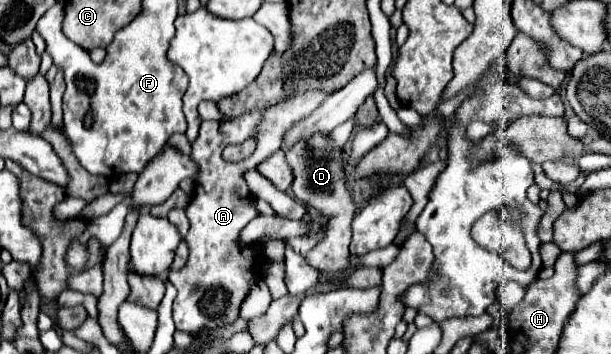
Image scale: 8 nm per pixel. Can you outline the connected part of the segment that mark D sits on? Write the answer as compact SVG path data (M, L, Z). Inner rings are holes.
M315 136L309 144L297 144L285 152L287 164L293 168L293 194L307 206L317 208L329 220L329 232L323 242L319 242L309 254L307 262L319 268L321 278L331 280L347 272L349 268L349 242L351 242L351 222L353 222L353 200L345 188L343 156L333 156L329 150L327 136Z

